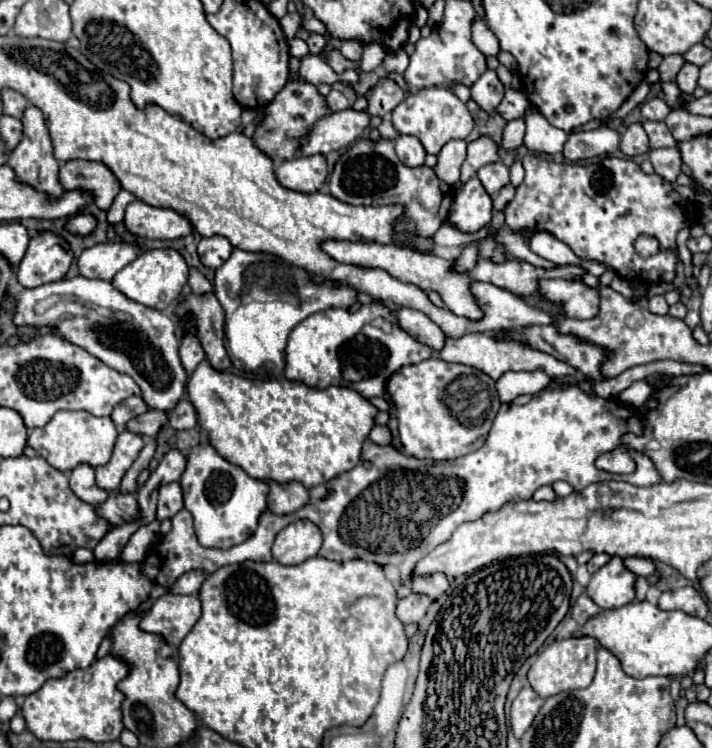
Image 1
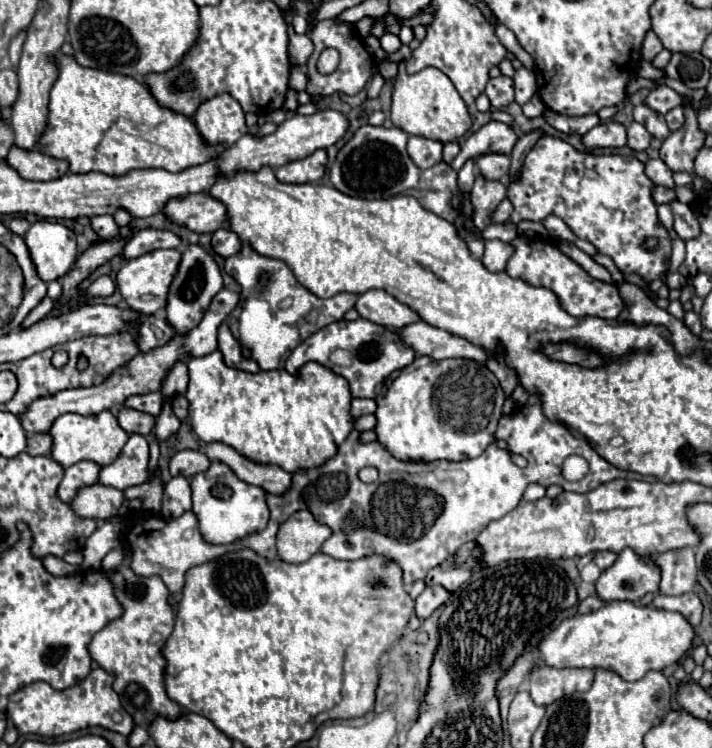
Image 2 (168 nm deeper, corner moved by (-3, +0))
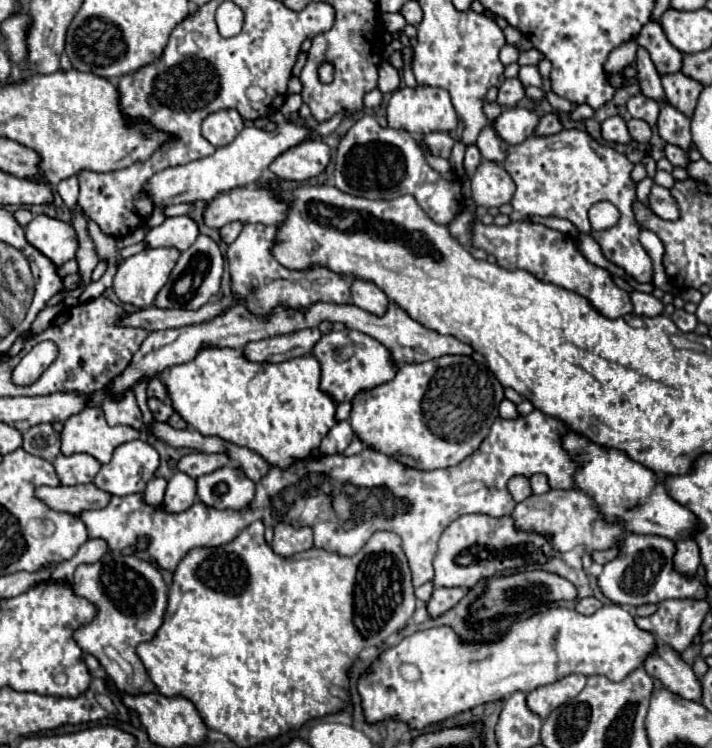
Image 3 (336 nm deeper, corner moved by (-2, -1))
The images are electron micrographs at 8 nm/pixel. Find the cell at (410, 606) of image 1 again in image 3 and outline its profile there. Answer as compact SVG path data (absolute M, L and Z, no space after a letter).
M437 588L431 596L431 600L427 602L427 612L429 616L437 618L441 614L445 614L447 610L451 610L463 596L467 594L465 588Z

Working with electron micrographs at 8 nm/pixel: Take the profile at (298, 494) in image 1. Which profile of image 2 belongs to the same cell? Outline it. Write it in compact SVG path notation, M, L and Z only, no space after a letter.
M210 443L206 455L208 459L218 459L226 463L240 479L244 479L244 483L262 487L266 493L284 495L288 493L288 487L292 487L292 475L286 473L284 469L276 465L254 463L224 443Z

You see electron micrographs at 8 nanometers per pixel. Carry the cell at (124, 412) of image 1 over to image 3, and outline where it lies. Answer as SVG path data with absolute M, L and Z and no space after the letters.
M149 398L149 408L151 408L151 412L153 412L153 418L155 420L159 420L159 422L167 422L169 420L169 416L173 414L173 408L171 408L171 404L165 404L165 402L161 402L159 398Z

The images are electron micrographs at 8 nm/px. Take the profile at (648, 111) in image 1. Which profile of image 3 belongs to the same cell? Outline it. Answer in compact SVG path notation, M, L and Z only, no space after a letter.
M643 46L637 48L635 68L637 68L637 80L639 80L639 86L641 86L641 92L647 98L663 102L665 92L663 92L663 86L661 86L661 76L657 74L657 70L655 70L651 58L649 58L649 52Z

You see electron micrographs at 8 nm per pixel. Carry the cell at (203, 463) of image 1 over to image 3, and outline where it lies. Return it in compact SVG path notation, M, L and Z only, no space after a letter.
M223 466L211 474L197 478L197 496L213 508L243 510L255 494L255 482L241 468Z

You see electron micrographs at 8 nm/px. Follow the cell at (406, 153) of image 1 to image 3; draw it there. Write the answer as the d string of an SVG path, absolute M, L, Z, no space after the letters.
M431 132L431 134L423 136L423 140L435 156L443 156L443 158L451 156L451 148L453 148L455 140L447 132Z

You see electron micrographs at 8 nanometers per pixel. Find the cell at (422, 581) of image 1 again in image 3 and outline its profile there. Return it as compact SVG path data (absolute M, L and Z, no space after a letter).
M459 516L453 520L439 540L439 548L433 560L435 578L433 586L459 586L473 588L479 580L491 578L497 572L509 568L525 568L527 564L545 564L553 558L553 548L547 536L535 536L535 532L519 532L511 516Z

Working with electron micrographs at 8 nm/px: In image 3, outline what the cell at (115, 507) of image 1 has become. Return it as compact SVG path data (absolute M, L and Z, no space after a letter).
M79 484L79 486L39 486L35 490L35 498L57 512L67 514L81 514L85 510L103 508L109 504L111 496L93 484Z

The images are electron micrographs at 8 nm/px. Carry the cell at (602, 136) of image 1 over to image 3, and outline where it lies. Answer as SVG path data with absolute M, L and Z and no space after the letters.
M621 116L607 118L601 124L601 132L603 132L603 138L609 140L609 142L619 142L619 144L629 144L631 142L627 124L625 124L625 120Z

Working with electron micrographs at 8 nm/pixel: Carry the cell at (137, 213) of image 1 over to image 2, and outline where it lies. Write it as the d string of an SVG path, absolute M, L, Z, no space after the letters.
M206 193L186 195L184 199L172 199L162 211L172 223L186 227L194 233L212 233L226 223L226 209L220 201Z

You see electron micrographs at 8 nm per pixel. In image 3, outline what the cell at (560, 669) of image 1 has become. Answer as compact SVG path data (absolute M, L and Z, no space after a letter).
M571 674L559 682L541 686L527 694L527 706L537 716L547 718L555 708L559 708L559 704L565 704L569 698L575 698L583 690L585 680L587 678L581 674Z

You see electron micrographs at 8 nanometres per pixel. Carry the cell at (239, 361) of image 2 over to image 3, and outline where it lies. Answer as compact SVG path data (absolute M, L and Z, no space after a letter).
M307 328L291 332L285 336L273 336L259 342L249 342L245 346L245 356L253 362L283 362L297 356L311 354L311 348L319 342L323 334L319 328Z

